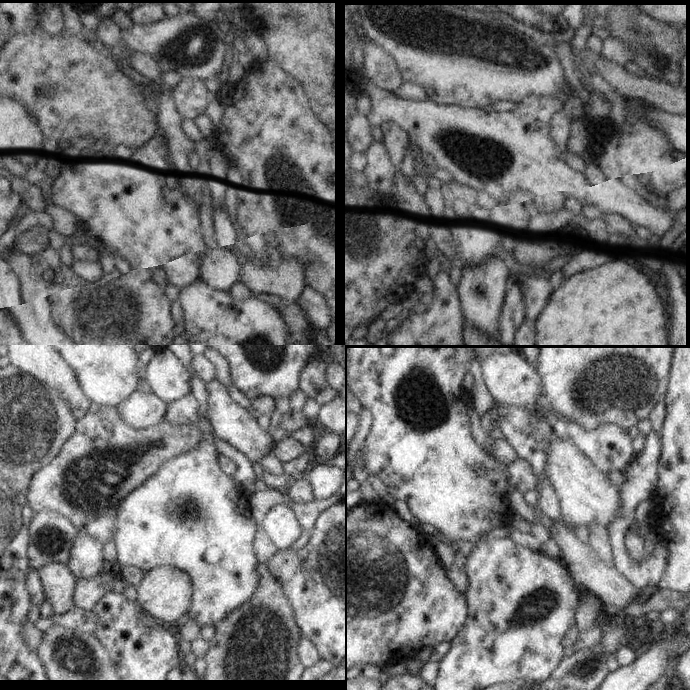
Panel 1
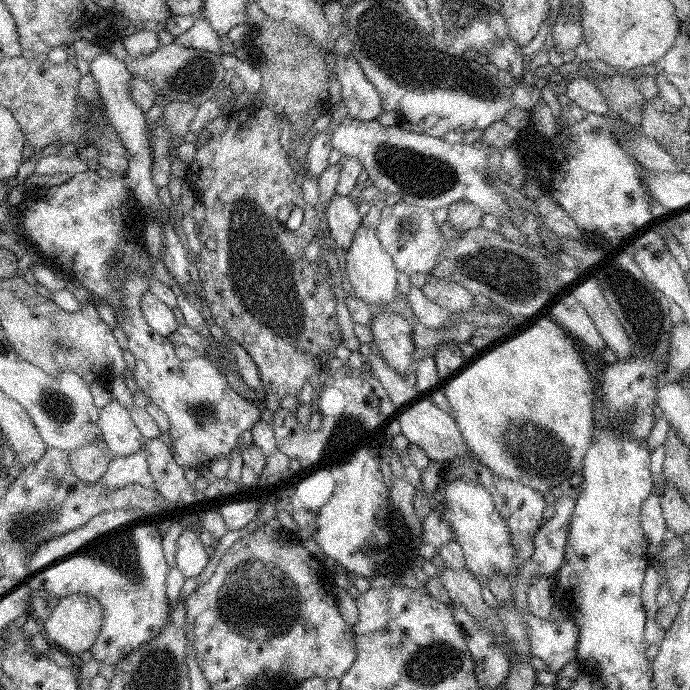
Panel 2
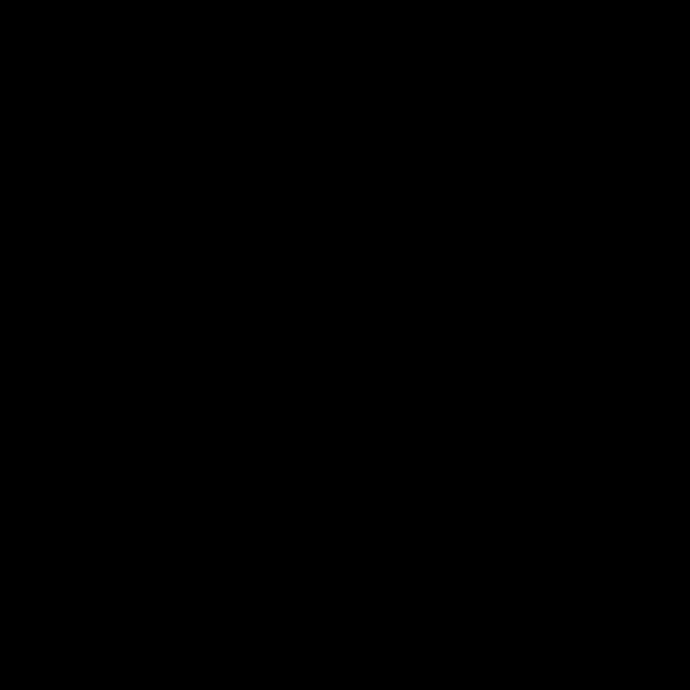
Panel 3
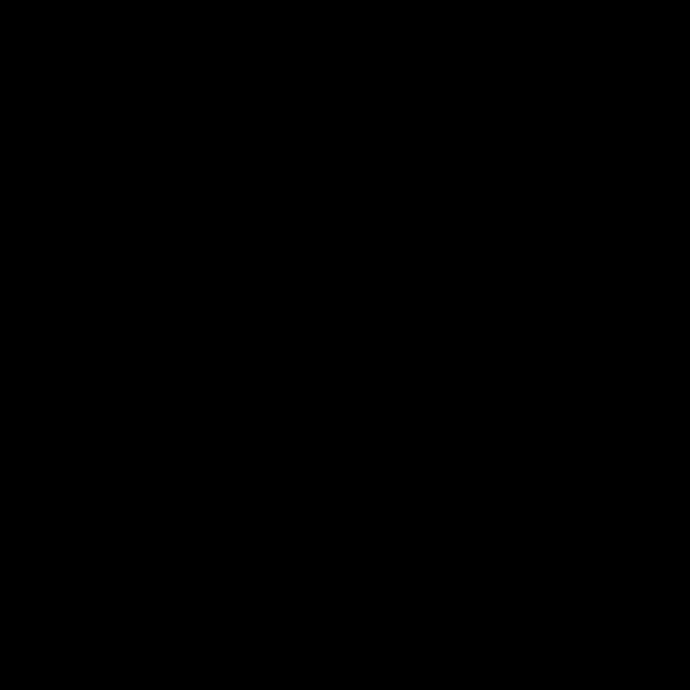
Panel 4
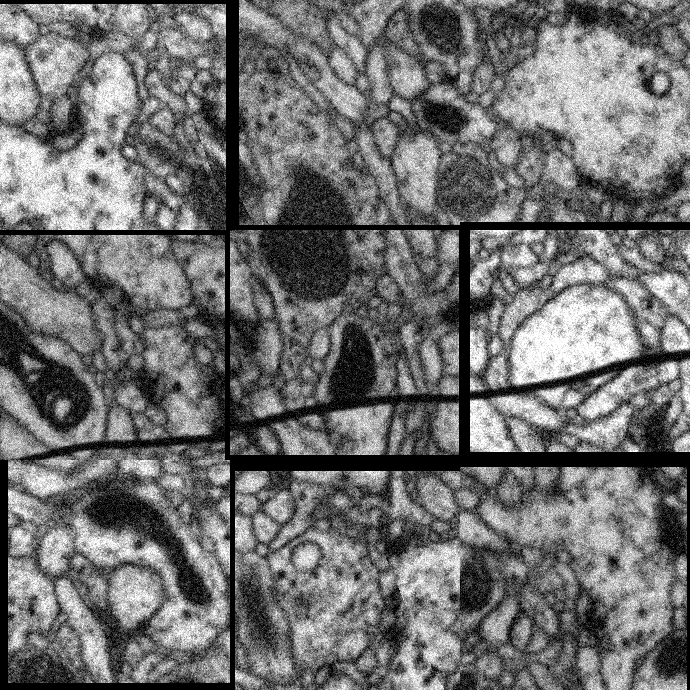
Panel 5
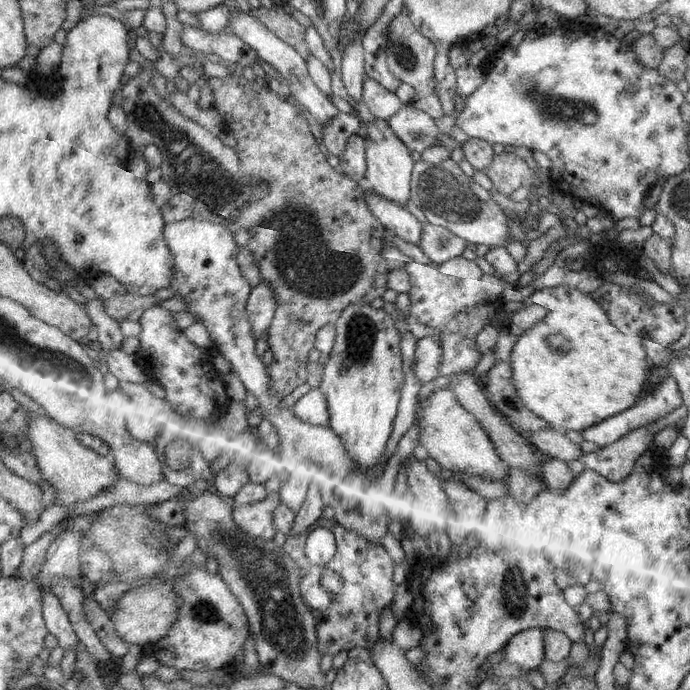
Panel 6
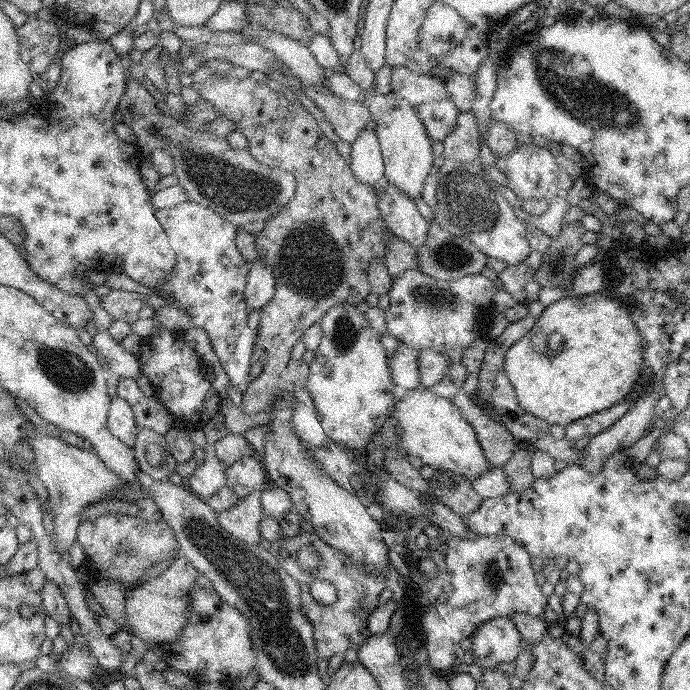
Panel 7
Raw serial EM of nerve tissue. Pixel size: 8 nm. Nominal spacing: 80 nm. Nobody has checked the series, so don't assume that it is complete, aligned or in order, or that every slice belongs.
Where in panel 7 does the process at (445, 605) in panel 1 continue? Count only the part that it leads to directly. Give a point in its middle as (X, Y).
(339, 628)

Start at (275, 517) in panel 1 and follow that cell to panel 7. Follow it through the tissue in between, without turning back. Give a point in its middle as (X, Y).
(243, 523)

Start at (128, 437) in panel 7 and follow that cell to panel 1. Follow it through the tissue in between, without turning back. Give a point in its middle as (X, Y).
(169, 379)

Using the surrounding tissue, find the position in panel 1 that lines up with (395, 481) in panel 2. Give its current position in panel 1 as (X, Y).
(484, 440)

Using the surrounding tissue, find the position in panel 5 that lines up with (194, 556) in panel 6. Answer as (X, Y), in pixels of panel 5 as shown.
(187, 541)

